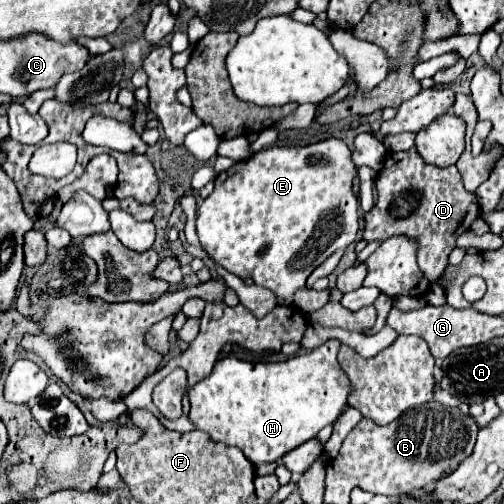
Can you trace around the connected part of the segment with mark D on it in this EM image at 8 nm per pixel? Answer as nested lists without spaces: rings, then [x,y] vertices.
[[[416,149],[404,153],[388,153],[384,167],[376,177],[378,201],[364,215],[364,239],[388,239],[392,235],[408,235],[420,241],[418,267],[428,281],[438,281],[438,275],[448,265],[448,255],[456,247],[456,239],[470,231],[470,225],[480,217],[476,193],[468,193],[454,165],[428,165]]]

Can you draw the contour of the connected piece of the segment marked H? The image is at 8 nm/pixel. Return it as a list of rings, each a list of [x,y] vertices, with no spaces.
[[[328,339],[320,347],[304,353],[292,355],[288,361],[280,363],[248,363],[236,357],[218,359],[212,373],[188,389],[190,397],[190,421],[198,431],[210,435],[214,443],[224,443],[238,447],[254,463],[274,463],[288,451],[316,437],[318,431],[338,419],[346,409],[346,399],[350,393],[350,381],[336,361],[340,341]]]

